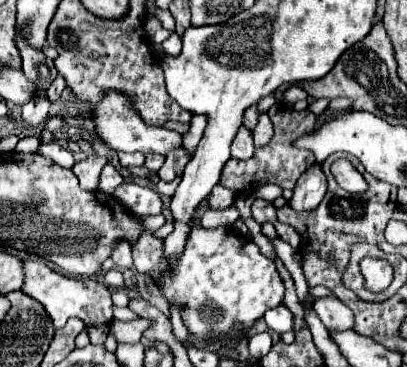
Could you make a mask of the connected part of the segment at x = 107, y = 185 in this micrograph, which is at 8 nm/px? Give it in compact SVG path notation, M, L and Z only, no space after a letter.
M107 163L105 167L103 167L103 171L101 171L101 177L99 177L99 191L101 193L113 193L119 185L123 185L123 177L119 175L119 171L111 165L111 163Z

